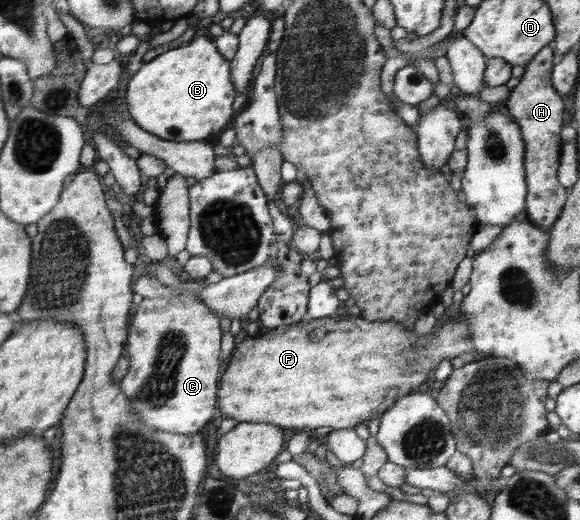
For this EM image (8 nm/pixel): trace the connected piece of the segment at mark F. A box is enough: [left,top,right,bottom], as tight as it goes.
[217,313,476,433]

